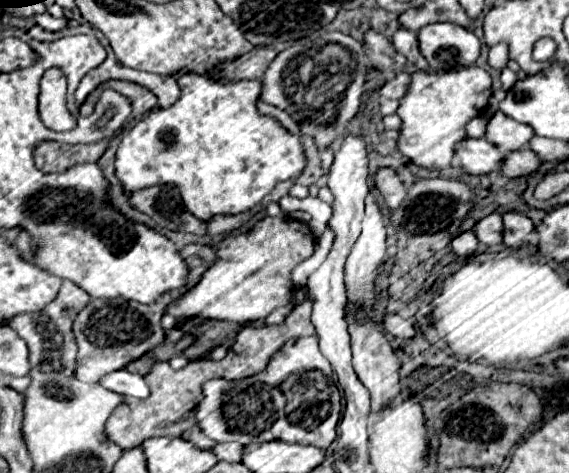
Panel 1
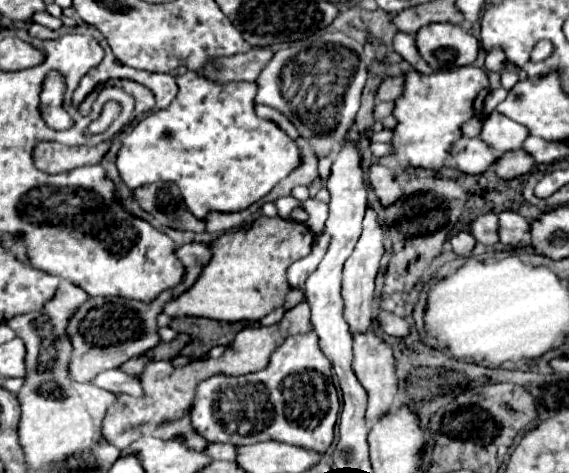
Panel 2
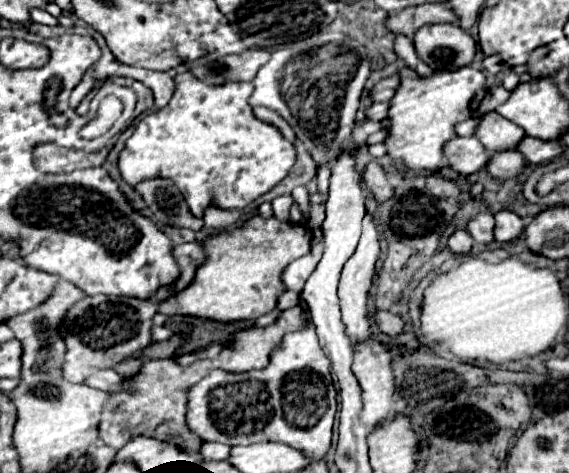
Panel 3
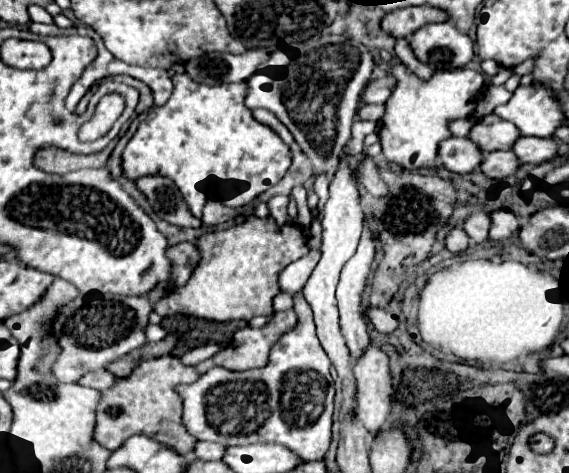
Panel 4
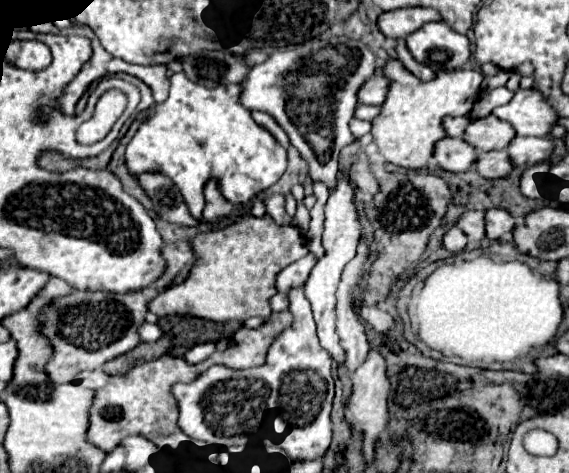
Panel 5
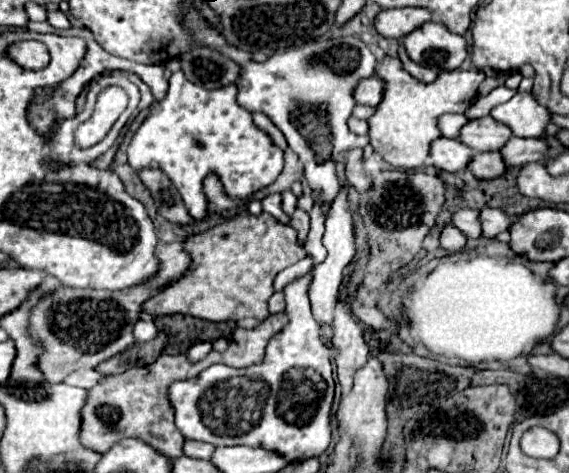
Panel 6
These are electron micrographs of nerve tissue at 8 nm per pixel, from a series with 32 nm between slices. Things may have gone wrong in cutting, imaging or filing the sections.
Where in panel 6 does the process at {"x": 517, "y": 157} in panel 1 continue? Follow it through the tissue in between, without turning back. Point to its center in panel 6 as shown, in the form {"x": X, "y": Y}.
{"x": 486, "y": 165}

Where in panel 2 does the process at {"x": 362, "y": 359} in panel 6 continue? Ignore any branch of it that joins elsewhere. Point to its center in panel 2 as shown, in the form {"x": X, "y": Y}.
{"x": 358, "y": 284}

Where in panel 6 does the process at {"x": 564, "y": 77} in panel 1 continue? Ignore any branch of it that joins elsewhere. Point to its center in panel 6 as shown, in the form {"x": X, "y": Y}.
{"x": 522, "y": 114}

